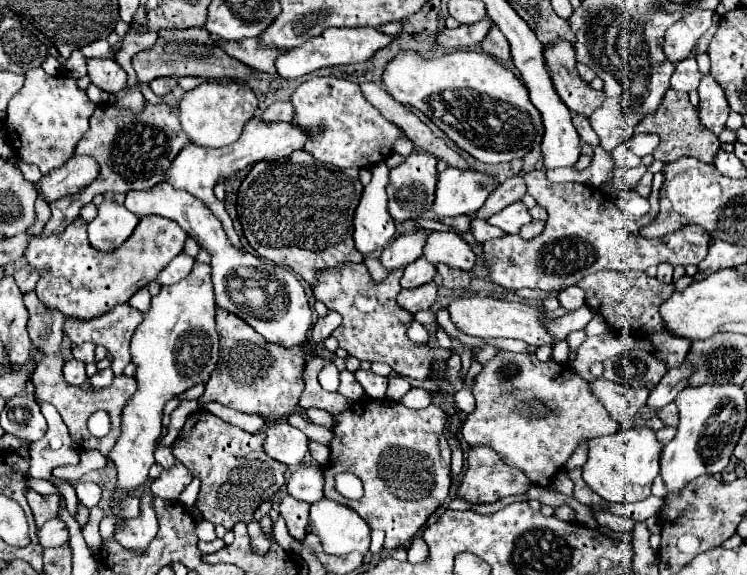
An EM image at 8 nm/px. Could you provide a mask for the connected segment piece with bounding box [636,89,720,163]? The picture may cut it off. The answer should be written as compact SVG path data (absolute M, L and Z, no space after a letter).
M668 89L668 93L662 99L662 105L656 113L652 113L640 121L640 125L636 127L636 133L656 133L660 137L660 145L654 149L652 155L654 155L654 159L664 161L664 163L676 161L680 157L694 157L704 163L712 163L714 155L720 149L718 137L700 125L696 107L688 101L688 93L680 93L674 89Z

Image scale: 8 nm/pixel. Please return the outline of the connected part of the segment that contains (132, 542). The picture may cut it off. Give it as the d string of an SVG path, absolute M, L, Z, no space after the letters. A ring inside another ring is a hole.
M144 491L140 497L140 515L136 519L126 519L124 525L114 531L114 539L120 545L140 553L146 551L148 543L152 541L152 537L156 537L158 531L158 521L152 501L154 501L152 491Z

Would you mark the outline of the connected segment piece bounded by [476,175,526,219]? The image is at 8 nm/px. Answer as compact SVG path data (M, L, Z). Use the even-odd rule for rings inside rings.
M520 175L510 177L510 179L506 179L504 183L498 185L498 189L488 197L488 201L484 203L484 207L476 213L476 217L480 217L480 219L488 219L488 217L492 217L494 213L502 211L504 207L508 207L508 205L520 201L524 193L526 193L524 179L522 179Z

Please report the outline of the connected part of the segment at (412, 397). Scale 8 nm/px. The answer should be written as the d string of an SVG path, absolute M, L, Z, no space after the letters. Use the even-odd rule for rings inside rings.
M412 387L412 389L400 399L400 403L402 403L402 401L404 401L406 407L424 409L424 407L428 407L428 405L432 403L432 395L430 395L430 391L426 391L426 389L422 389L422 387Z

